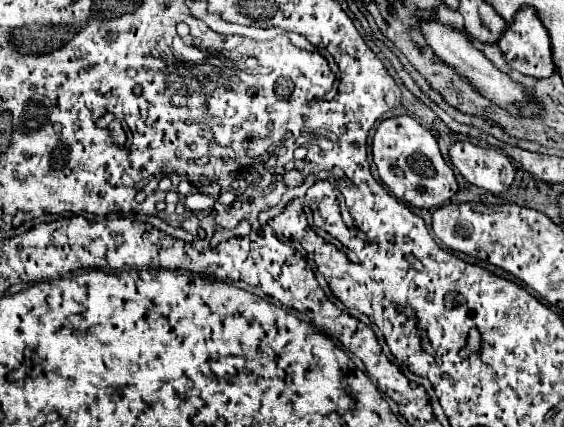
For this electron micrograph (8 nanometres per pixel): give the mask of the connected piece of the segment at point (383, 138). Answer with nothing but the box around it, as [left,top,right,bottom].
[373,116,457,208]

